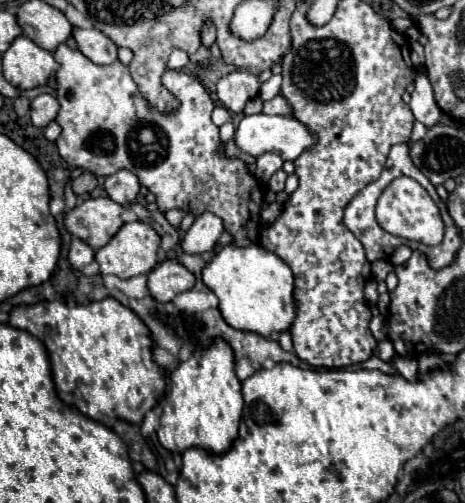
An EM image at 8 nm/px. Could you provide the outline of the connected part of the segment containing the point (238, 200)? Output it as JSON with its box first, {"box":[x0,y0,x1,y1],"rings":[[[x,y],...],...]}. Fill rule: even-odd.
{"box":[54,44,264,244],"rings":[[[60,44],[54,52],[60,68],[54,72],[56,82],[56,100],[60,102],[60,112],[56,122],[62,126],[62,134],[58,138],[58,152],[70,164],[84,168],[96,176],[110,176],[122,168],[132,170],[140,184],[146,186],[154,196],[156,204],[162,212],[170,208],[180,208],[184,212],[212,212],[224,220],[224,228],[232,234],[236,244],[252,244],[258,240],[260,230],[260,206],[264,202],[264,188],[258,180],[248,172],[242,160],[228,160],[224,154],[218,154],[218,128],[212,124],[210,114],[214,104],[206,92],[206,88],[190,74],[178,70],[166,70],[162,76],[162,86],[172,92],[172,96],[180,102],[180,106],[168,114],[150,108],[148,100],[140,94],[136,82],[130,76],[128,66],[120,60],[98,66],[88,60],[80,50],[72,50],[66,44]]]}

